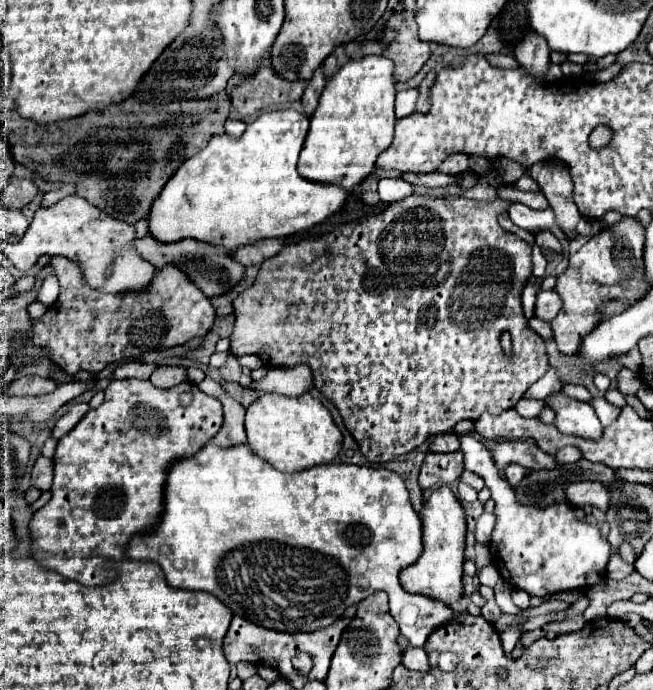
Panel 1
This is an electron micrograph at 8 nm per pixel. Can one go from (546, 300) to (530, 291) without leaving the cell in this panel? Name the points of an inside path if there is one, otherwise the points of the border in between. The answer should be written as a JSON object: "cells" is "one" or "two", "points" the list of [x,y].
{"cells":"two","points":[[534,317],[535,301],[539,289]]}

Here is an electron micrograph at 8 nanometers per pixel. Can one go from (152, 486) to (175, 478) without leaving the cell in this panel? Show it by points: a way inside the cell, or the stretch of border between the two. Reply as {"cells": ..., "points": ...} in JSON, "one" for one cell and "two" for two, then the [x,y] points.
{"cells":"two","points":[[152,526],[159,519],[161,509],[163,509],[164,484],[168,466],[178,458],[191,456],[202,449]]}

